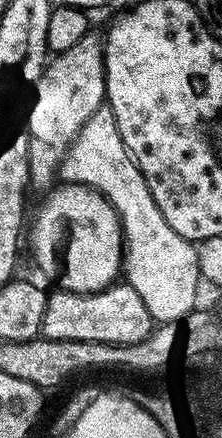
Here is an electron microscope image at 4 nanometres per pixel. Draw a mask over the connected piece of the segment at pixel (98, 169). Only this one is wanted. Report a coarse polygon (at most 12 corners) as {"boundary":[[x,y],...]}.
{"boundary":[[98,109],[64,155],[63,183],[114,206],[123,279],[153,321],[190,314],[196,244],[158,210]]}

